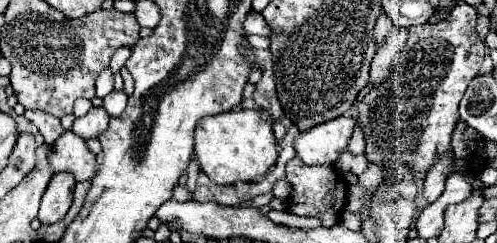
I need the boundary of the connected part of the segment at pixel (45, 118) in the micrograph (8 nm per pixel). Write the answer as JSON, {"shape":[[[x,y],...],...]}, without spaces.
{"shape":[[[25,110],[25,116],[39,128],[41,136],[45,138],[45,142],[55,142],[57,136],[63,134],[61,122],[59,118],[47,114],[47,112],[39,112],[39,110]]]}

